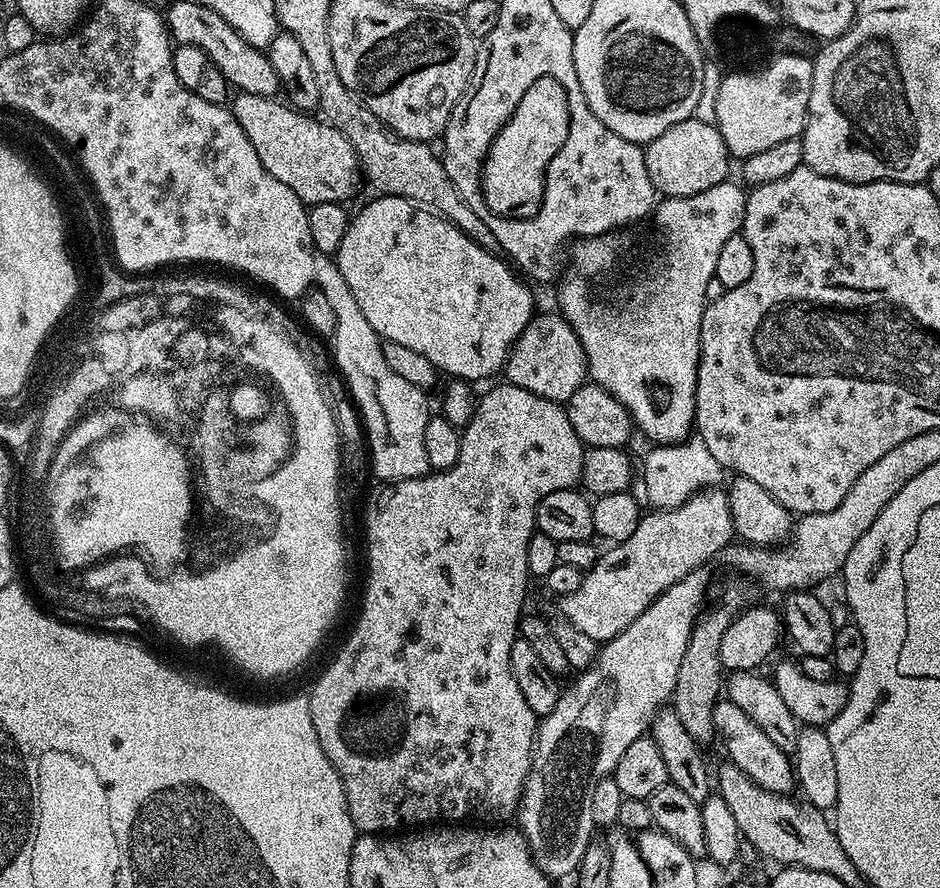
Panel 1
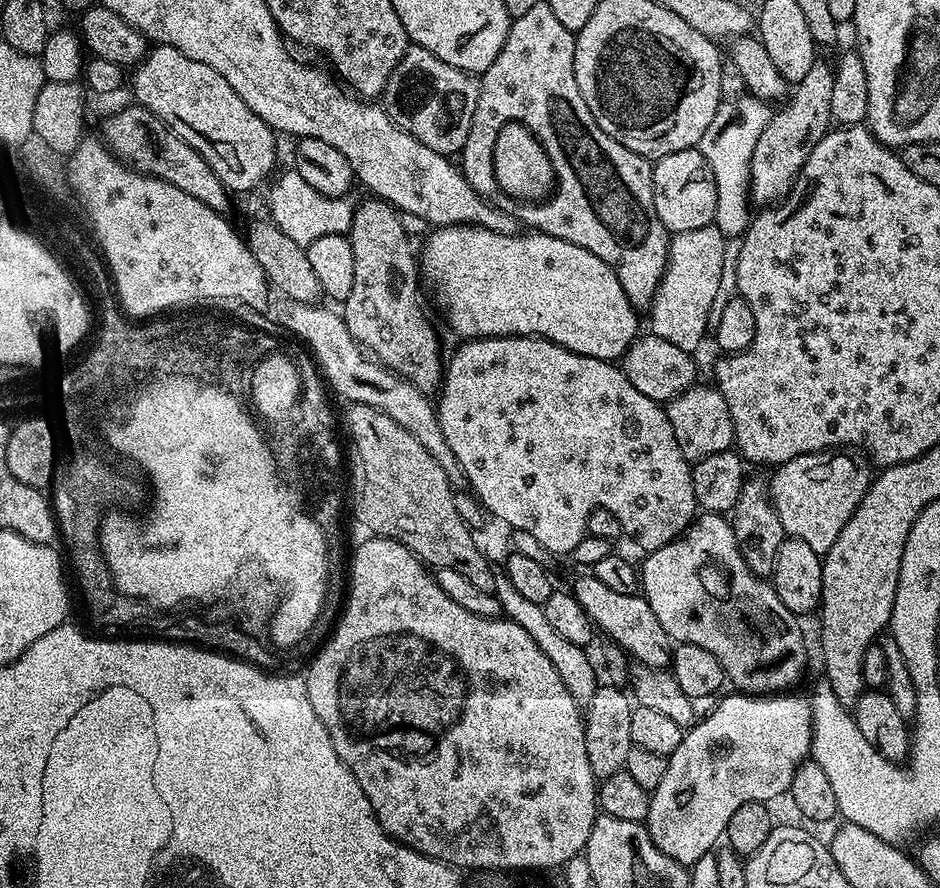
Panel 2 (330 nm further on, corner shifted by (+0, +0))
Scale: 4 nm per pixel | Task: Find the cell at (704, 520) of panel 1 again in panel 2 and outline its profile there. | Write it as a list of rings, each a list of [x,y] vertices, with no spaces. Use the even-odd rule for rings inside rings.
[[[848,450],[811,452],[790,458],[773,471],[776,473],[767,481],[766,491],[782,522],[785,537],[806,542],[810,550],[821,554],[834,546],[842,526],[850,522],[858,502],[862,502],[874,479],[869,461],[856,461],[852,456],[855,455]]]

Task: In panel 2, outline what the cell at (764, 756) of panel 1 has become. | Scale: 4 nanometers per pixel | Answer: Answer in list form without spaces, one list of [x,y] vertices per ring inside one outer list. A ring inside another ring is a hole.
[[[580,574],[576,581],[570,585],[570,591],[578,606],[586,610],[586,614],[592,619],[593,625],[600,628],[612,639],[611,643],[621,651],[627,653],[637,665],[646,668],[668,668],[670,664],[670,649],[674,642],[662,630],[662,622],[650,610],[650,602],[643,595],[618,594],[615,590],[609,590],[603,582],[591,574]]]

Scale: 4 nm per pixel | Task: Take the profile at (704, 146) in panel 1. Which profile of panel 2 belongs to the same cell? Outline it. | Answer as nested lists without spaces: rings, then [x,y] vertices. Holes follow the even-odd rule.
[[[699,147],[659,157],[652,164],[652,189],[654,210],[658,210],[658,218],[662,218],[662,226],[669,234],[702,230],[716,219],[718,190],[714,182],[714,170],[710,170],[710,162],[706,162]]]

